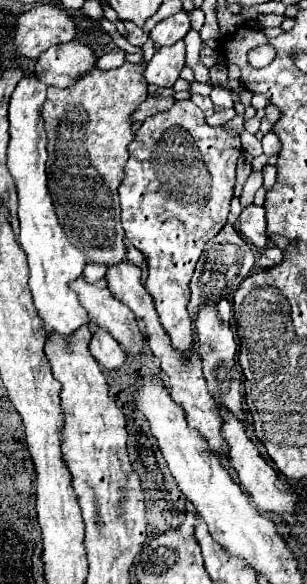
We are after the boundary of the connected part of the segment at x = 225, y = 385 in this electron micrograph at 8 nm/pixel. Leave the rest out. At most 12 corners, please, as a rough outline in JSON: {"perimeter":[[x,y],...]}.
{"perimeter":[[217,307],[197,313],[207,389],[241,419],[237,341]]}

